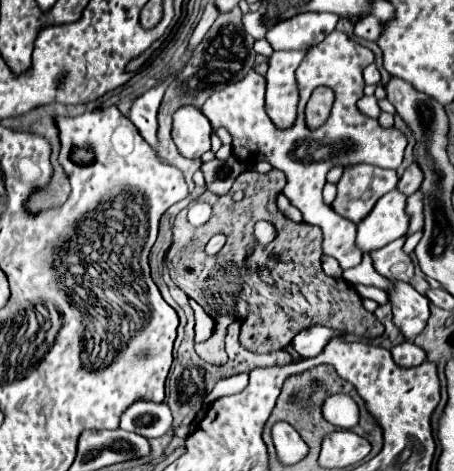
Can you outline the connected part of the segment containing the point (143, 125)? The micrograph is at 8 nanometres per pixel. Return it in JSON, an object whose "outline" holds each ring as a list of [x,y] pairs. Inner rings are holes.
{"outline":[[[171,72],[159,86],[147,90],[141,98],[137,98],[129,110],[129,120],[137,126],[139,134],[145,138],[149,146],[157,146],[157,112],[163,100],[167,86],[175,80],[179,72]]]}

